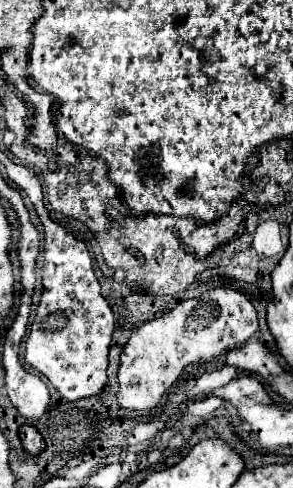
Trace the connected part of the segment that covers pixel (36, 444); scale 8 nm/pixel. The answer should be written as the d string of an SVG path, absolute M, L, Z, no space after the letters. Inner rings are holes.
M28 423L20 427L20 441L22 441L22 447L30 455L38 455L38 453L44 451L44 439L42 439L42 435L38 433L36 427L32 427Z

